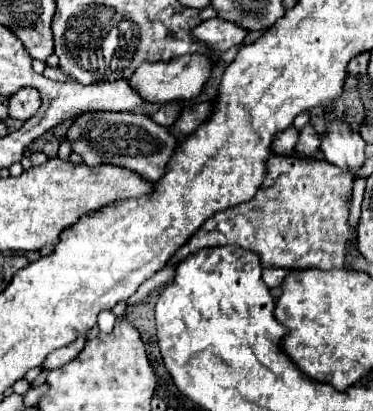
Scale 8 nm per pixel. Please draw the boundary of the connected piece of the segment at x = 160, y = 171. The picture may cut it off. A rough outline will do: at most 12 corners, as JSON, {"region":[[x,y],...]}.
{"region":[[87,113],[67,139],[85,165],[157,183],[179,147],[135,113]]}

